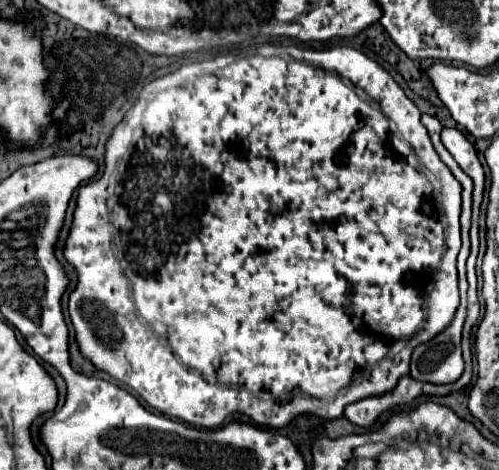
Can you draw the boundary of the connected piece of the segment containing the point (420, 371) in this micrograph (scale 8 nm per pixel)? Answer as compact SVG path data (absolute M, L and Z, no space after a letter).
M460 282L460 306L458 306L454 320L444 328L444 332L434 336L430 342L414 348L412 360L410 360L410 376L412 378L422 380L422 382L432 382L432 384L448 384L448 382L456 382L460 378L460 374L464 370L460 336L462 336L462 324L466 318L466 288L468 288L468 284Z

